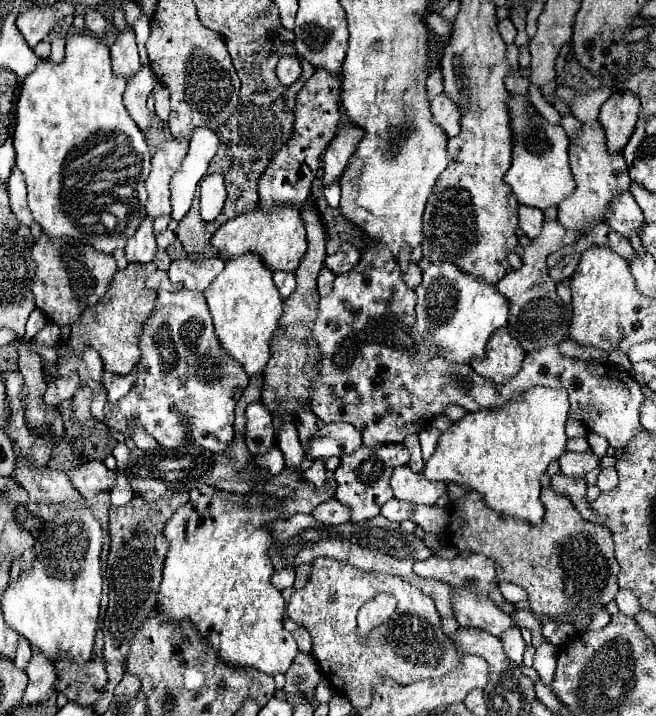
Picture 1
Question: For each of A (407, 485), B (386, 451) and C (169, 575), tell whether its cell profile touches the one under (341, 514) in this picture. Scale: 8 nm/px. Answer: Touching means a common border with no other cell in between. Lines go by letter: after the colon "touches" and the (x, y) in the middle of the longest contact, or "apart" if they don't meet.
A: apart
B: touches (345, 506)
C: touches (321, 503)

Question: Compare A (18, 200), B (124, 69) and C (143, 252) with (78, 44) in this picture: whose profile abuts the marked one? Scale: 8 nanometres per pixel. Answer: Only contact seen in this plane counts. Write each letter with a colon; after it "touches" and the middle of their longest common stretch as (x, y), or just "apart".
A: touches (27, 191)
B: touches (112, 68)
C: touches (133, 233)

